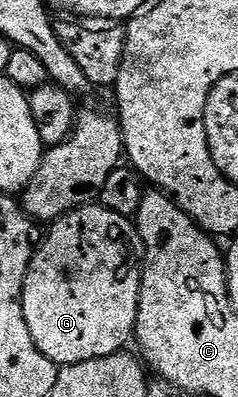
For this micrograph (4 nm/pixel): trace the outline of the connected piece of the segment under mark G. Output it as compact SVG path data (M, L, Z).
M91 205L81 207L79 211L70 211L62 219L57 220L49 228L43 243L37 244L34 256L30 258L30 268L24 281L22 290L22 308L24 309L24 321L28 321L28 333L32 333L32 341L36 341L36 349L44 353L59 368L71 367L84 361L96 361L100 357L119 354L122 347L134 338L134 326L136 325L136 313L138 312L138 302L140 301L140 285L142 284L142 261L140 254L140 240L137 226L127 216L120 213L112 213L112 209L101 205Z

